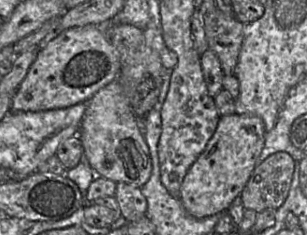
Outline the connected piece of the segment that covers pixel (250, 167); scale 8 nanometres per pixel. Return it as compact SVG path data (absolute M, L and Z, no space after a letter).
M237 113L220 116L214 134L181 184L179 200L185 210L197 219L227 211L254 171L264 141L265 126L259 116Z

